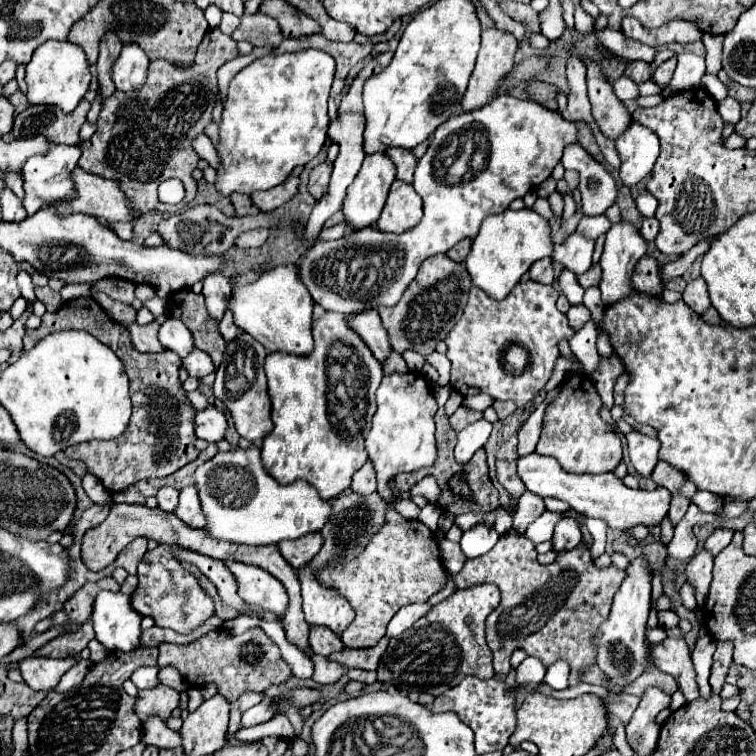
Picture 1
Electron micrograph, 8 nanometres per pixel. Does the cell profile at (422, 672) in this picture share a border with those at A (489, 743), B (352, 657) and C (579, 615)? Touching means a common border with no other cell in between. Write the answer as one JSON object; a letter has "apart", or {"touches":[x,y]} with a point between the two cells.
{"A":{"touches":[462,679]},"B":{"touches":[383,654]},"C":{"touches":[487,617]}}

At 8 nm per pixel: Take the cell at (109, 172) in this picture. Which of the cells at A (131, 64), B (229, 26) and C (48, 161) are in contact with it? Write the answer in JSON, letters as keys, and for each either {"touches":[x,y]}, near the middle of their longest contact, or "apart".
{"A":{"touches":[141,86]},"B":{"touches":[223,32]},"C":{"touches":[80,154]}}

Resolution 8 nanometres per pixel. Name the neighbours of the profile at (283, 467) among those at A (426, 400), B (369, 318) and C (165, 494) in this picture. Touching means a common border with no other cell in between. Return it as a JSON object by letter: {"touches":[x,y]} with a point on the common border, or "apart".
{"A":{"touches":[371,419]},"B":{"touches":[363,341]},"C":"apart"}

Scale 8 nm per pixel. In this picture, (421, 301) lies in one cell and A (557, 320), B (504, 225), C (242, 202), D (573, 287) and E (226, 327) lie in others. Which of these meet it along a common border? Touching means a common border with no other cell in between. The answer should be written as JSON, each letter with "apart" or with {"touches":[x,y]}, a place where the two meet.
{"A":{"touches":[460,315]},"B":{"touches":[468,273]},"C":"apart","D":"apart","E":"apart"}

